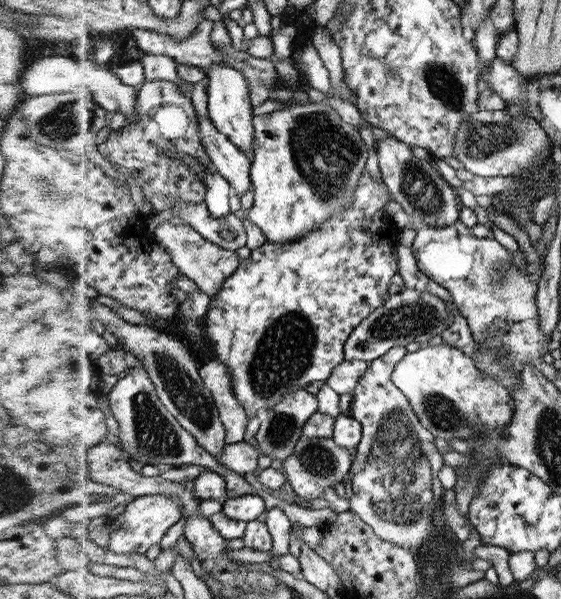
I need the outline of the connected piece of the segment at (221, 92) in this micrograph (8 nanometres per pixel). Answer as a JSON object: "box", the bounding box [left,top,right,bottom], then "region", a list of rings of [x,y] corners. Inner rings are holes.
{"box":[208,63,256,158],"region":[[[216,63],[209,69],[210,79],[210,100],[208,116],[216,123],[220,132],[228,135],[246,155],[254,158],[256,144],[256,130],[254,103],[251,97],[251,90],[245,72],[228,66],[227,64]]]}

